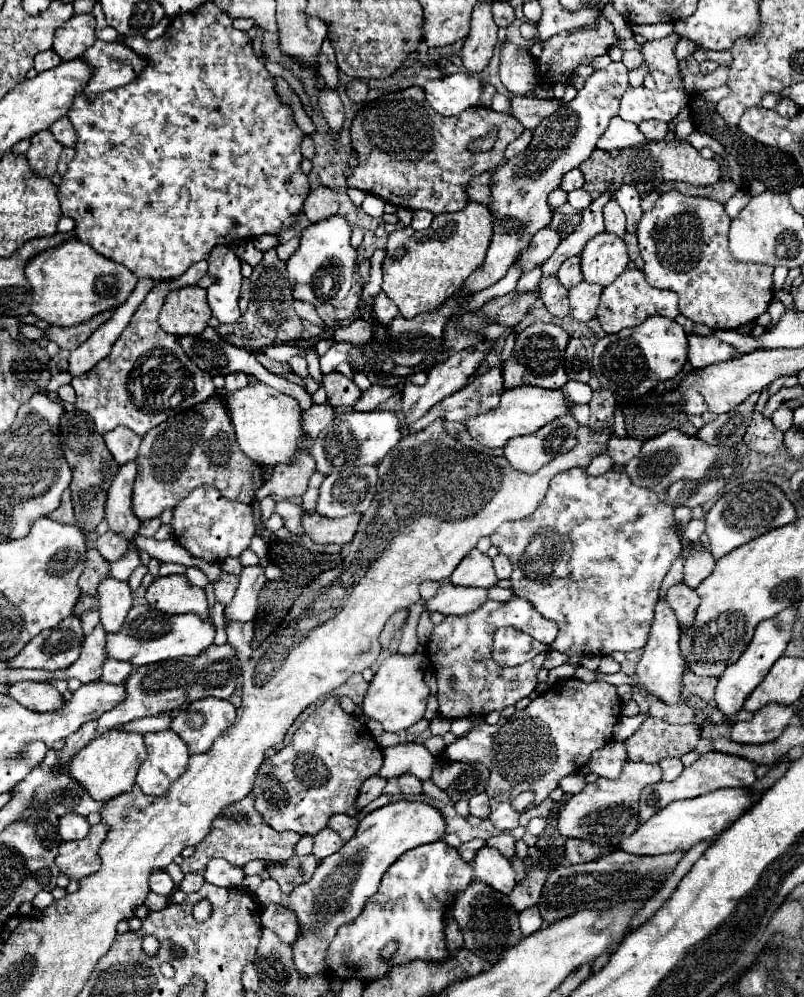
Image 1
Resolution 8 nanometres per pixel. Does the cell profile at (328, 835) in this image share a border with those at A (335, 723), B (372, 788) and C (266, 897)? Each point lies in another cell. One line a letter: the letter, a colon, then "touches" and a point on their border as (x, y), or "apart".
A: touches (320, 830)
B: apart
C: touches (333, 854)

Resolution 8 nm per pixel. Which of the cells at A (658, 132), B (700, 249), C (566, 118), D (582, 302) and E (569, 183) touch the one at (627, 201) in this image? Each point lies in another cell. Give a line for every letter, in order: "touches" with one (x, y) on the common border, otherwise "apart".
A: apart
B: touches (638, 222)
C: apart
D: apart
E: apart

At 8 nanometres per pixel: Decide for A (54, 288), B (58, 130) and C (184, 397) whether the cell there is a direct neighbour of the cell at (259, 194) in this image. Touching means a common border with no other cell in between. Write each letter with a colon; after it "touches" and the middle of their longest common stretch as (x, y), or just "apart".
A: touches (107, 257)
B: touches (74, 130)
C: touches (182, 272)

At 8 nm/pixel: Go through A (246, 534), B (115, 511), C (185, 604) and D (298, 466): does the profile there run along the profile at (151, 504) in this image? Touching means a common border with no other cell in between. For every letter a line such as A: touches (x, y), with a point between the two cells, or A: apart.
A: touches (217, 490)
B: touches (132, 494)
C: apart
D: touches (260, 488)

